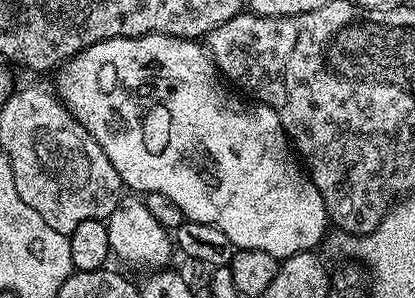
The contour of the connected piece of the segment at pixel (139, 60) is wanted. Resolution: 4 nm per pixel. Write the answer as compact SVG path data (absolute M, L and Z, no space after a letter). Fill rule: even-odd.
M153 32L148 36L119 36L113 40L98 42L94 46L84 48L77 56L71 56L70 59L59 65L55 76L54 91L56 95L68 107L70 114L74 114L74 118L78 122L82 122L82 126L86 126L86 130L90 130L94 142L98 142L98 146L102 146L106 158L110 158L114 170L118 170L118 178L125 189L136 194L150 192L166 194L166 198L170 198L170 202L174 202L174 206L178 206L182 210L185 220L206 222L218 226L218 230L222 230L222 234L226 234L226 238L230 238L232 247L236 250L241 248L266 250L266 254L283 258L299 252L319 249L319 244L323 242L328 228L330 229L326 202L322 202L322 194L318 194L307 171L298 163L278 114L274 114L274 110L270 106L253 102L233 91L222 79L220 71L217 70L215 62L203 43L196 40L183 40L177 36L163 36Z

